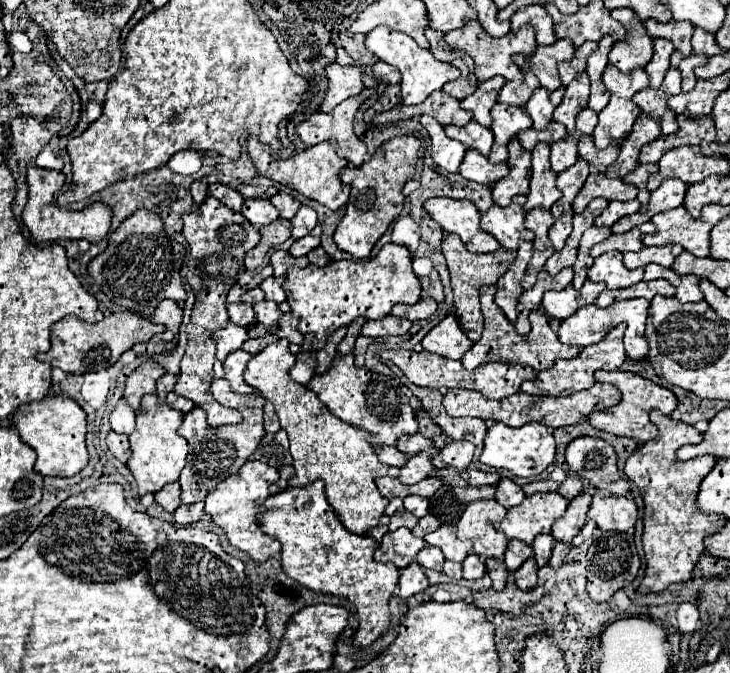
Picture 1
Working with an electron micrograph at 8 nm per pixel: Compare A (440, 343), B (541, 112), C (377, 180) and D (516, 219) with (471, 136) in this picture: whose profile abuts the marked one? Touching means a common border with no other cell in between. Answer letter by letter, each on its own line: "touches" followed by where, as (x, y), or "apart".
A: apart
B: apart
C: apart
D: apart

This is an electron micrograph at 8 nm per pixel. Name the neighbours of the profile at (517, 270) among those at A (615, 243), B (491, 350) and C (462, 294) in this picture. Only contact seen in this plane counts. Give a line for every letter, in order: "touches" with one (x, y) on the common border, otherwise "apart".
A: apart
B: touches (500, 307)
C: touches (508, 269)

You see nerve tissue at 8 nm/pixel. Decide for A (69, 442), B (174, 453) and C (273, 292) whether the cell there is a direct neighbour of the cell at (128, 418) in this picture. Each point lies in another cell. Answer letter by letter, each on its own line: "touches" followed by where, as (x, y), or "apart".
A: apart
B: touches (135, 425)
C: apart

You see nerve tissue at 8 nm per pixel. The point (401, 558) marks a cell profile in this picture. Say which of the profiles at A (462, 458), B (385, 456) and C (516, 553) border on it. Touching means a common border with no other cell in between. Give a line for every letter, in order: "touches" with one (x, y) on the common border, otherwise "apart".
A: apart
B: apart
C: apart

